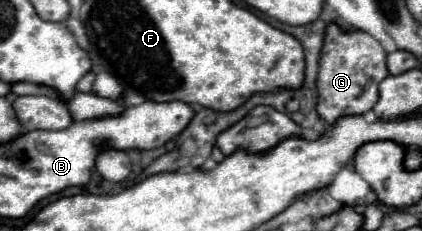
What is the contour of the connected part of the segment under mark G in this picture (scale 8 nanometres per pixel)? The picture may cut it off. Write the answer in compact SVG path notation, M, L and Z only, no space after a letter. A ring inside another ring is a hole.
M329 24L325 34L325 46L321 52L321 70L317 80L319 104L317 112L327 122L333 124L341 116L349 114L365 114L373 104L373 90L379 86L383 78L389 76L385 64L383 46L365 32L345 32L337 24ZM367 86L371 86L371 94L367 94Z

